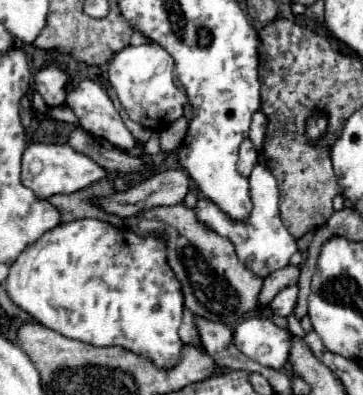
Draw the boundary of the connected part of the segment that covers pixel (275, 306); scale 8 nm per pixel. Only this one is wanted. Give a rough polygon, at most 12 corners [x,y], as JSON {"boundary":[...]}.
{"boundary":[[287,286],[271,300],[277,316],[289,316],[297,304],[297,286]]}

